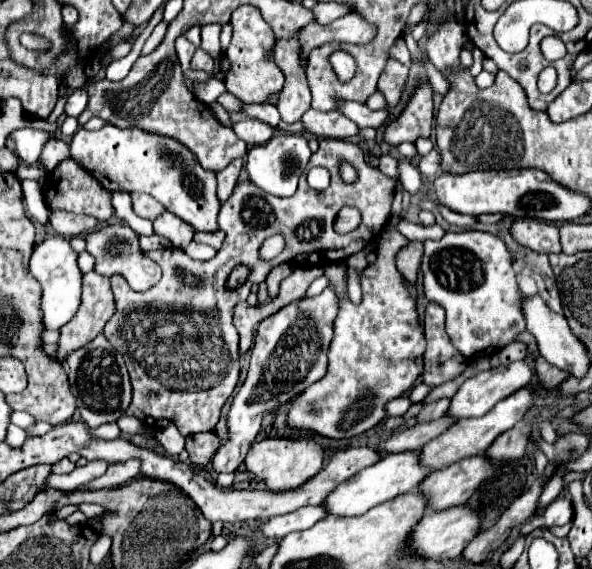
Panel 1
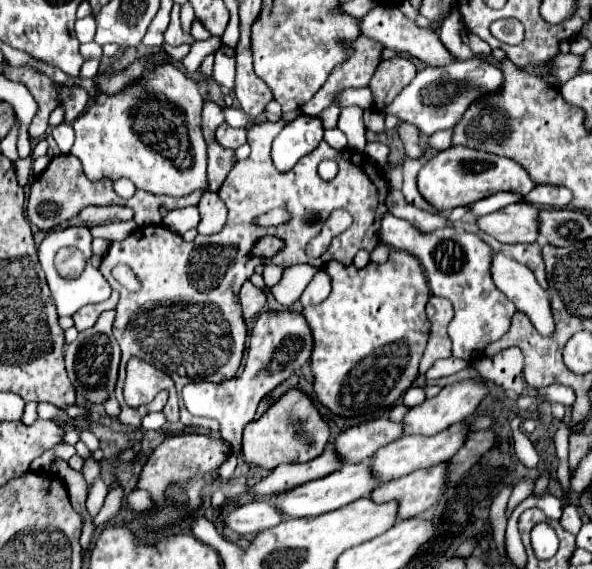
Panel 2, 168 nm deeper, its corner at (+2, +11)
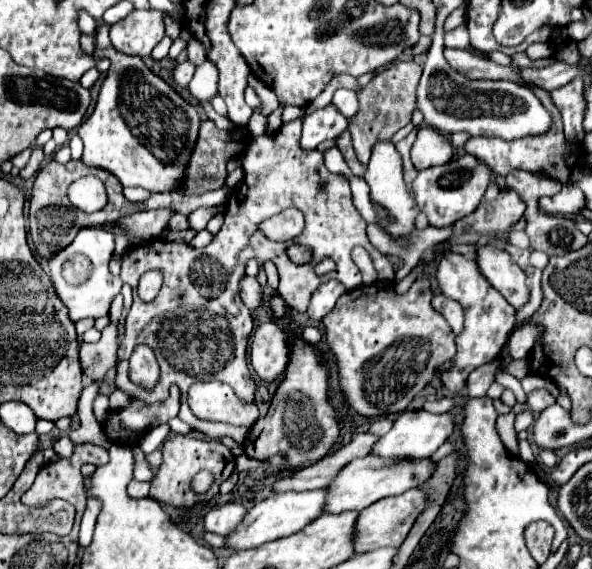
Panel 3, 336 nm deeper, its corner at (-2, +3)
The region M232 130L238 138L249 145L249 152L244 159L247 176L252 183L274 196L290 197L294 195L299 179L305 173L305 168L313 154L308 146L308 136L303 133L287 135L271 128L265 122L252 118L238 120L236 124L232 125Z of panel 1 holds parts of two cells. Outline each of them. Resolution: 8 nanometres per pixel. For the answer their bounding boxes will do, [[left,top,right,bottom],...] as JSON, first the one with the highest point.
[[232,118,277,147],[244,131,313,197]]

